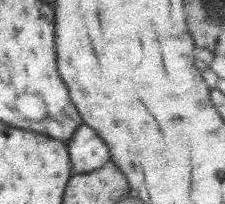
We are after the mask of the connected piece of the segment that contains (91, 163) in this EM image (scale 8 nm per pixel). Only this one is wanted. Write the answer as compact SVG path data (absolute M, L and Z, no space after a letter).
M84 123L73 133L66 146L73 175L97 170L110 161L106 142Z

